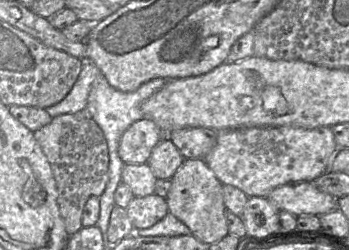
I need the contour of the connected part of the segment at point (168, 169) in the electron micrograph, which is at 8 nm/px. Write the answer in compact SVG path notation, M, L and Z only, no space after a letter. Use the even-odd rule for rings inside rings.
M165 136L153 148L147 164L157 179L171 179L184 160L174 143Z

